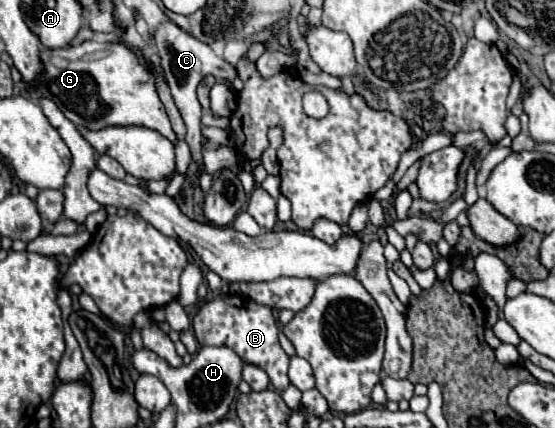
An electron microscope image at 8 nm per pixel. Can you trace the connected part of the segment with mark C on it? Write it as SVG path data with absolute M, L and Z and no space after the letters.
M163 22L157 28L153 28L153 38L155 38L155 46L157 46L157 52L161 58L161 68L165 70L165 78L167 78L167 84L171 88L173 100L175 100L175 104L183 116L183 122L187 126L185 142L191 148L191 158L197 164L197 170L203 172L203 168L205 168L203 166L203 144L201 144L203 138L201 138L201 120L199 120L201 118L201 104L197 100L197 86L209 74L219 76L221 74L219 70L229 70L229 78L235 78L237 72L223 58L219 58L207 44L191 38L191 34L183 32L173 22Z

